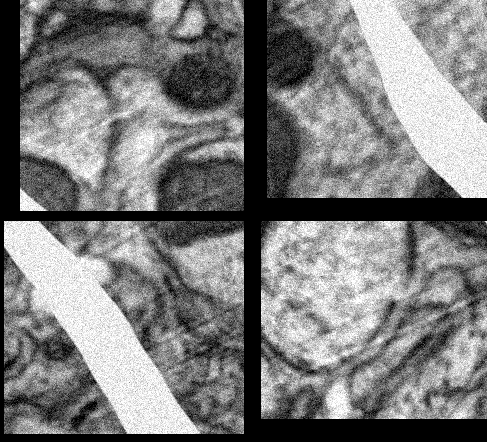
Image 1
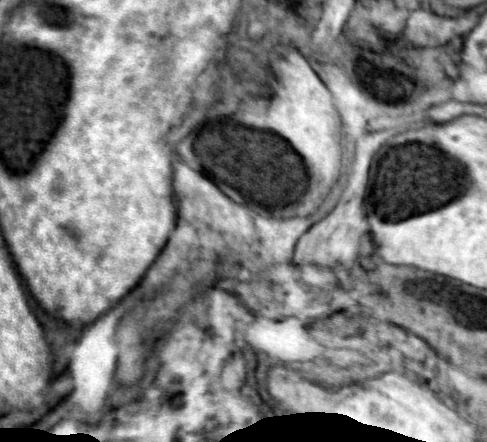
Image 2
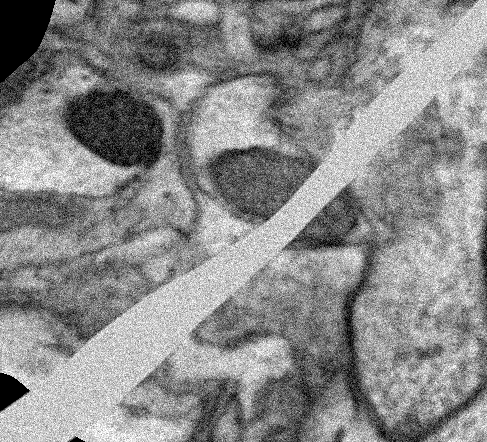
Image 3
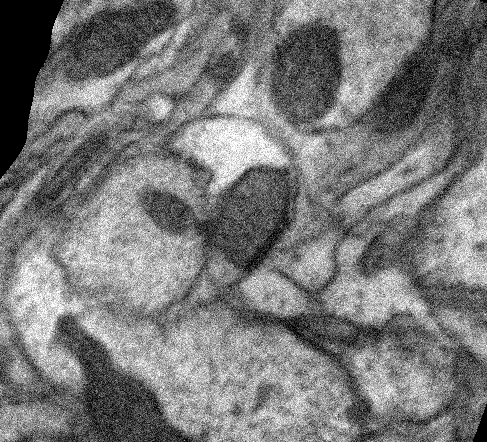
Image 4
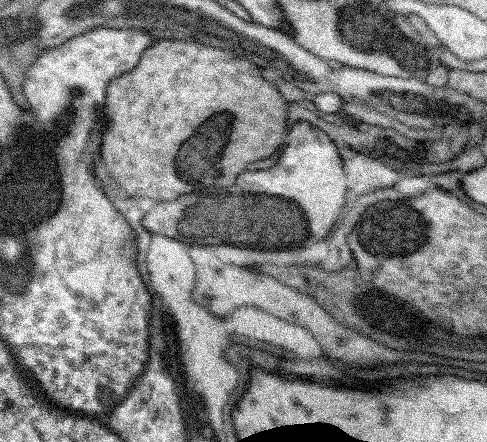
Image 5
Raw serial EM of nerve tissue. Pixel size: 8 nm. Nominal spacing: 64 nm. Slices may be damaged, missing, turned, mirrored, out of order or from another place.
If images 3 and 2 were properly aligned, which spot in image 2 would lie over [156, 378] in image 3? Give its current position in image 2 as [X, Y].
[313, 356]

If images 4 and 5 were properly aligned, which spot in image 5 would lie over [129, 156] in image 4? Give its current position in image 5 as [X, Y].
[266, 90]

